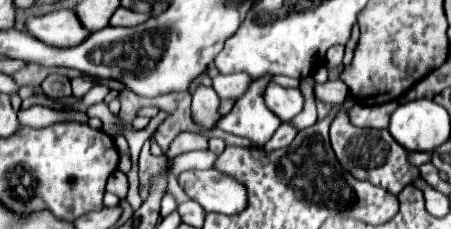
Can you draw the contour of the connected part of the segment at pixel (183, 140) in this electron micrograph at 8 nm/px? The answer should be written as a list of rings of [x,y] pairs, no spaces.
[[[181,132],[170,144],[167,159],[170,160],[187,150],[207,150],[207,140],[199,132]]]

